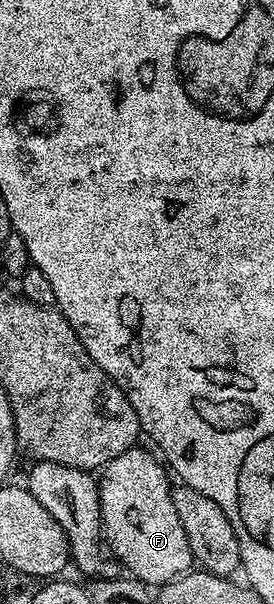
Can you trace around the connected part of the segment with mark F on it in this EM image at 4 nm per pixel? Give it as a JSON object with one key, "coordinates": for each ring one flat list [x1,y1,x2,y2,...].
{"coordinates":[[135,447,124,451,102,466,102,478,99,476,96,481,96,500,100,503,102,537,108,549,110,544,110,549,118,556,119,563,127,569,123,570,147,587,161,587,191,572,195,559,188,547,188,535,184,535,180,515,176,515,176,506,172,504,172,481,168,476,167,466,153,452,150,454,142,448]]}

